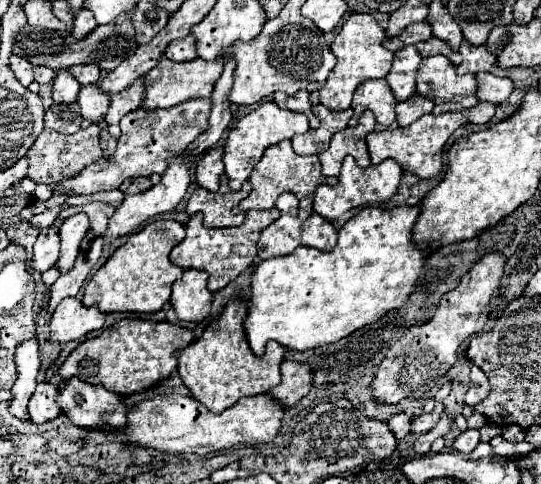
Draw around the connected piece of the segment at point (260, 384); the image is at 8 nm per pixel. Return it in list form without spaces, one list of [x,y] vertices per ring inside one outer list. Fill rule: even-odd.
[[[243,298],[231,300],[225,306],[223,314],[211,326],[207,326],[207,330],[199,340],[195,340],[185,350],[177,352],[177,360],[179,360],[177,370],[183,384],[189,388],[191,396],[199,400],[203,406],[207,406],[211,412],[223,412],[233,404],[237,404],[239,398],[265,394],[281,382],[279,366],[283,362],[285,348],[277,342],[269,342],[265,354],[257,358],[251,352],[245,338],[245,330],[243,330],[245,314],[247,314],[245,300]]]

